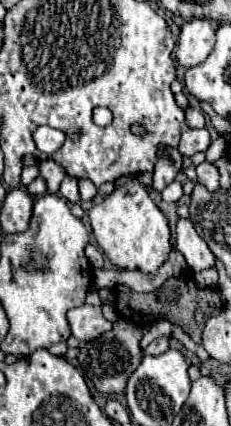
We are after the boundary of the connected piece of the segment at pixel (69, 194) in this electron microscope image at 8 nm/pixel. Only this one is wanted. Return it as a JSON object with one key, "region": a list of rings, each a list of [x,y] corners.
{"region":[[[65,176],[65,180],[61,182],[59,194],[67,200],[79,200],[79,188],[77,188],[77,180],[73,176]]]}

